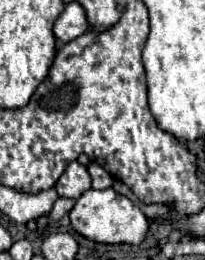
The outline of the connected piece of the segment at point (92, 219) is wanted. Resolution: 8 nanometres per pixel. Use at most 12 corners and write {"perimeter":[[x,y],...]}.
{"perimeter":[[114,188],[86,190],[72,228],[94,242],[138,244],[148,218]]}

